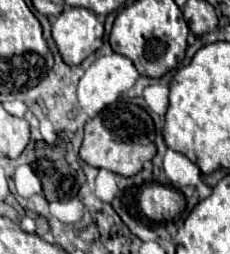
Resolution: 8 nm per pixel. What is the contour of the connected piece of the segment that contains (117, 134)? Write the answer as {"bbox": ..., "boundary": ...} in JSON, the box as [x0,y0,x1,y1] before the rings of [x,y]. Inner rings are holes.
{"bbox":[79,99,157,177],"boundary":[[[119,99],[117,103],[101,111],[97,117],[87,121],[85,139],[79,153],[81,153],[81,159],[91,167],[97,167],[97,169],[103,167],[123,177],[133,177],[143,169],[143,163],[151,161],[157,153],[153,119],[143,107],[131,101]]]}

